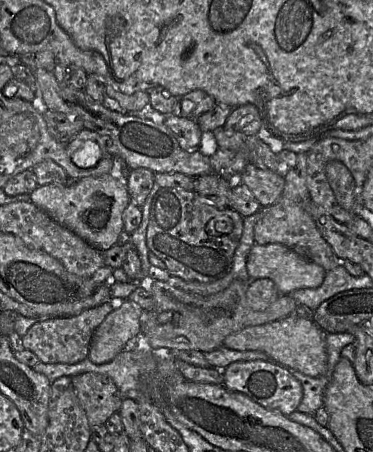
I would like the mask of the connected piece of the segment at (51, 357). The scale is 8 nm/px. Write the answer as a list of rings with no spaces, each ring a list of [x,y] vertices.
[[[110,301],[73,316],[45,318],[37,321],[21,337],[20,345],[32,351],[41,362],[46,364],[75,364],[88,358],[90,344],[96,328],[114,309],[116,302]]]

